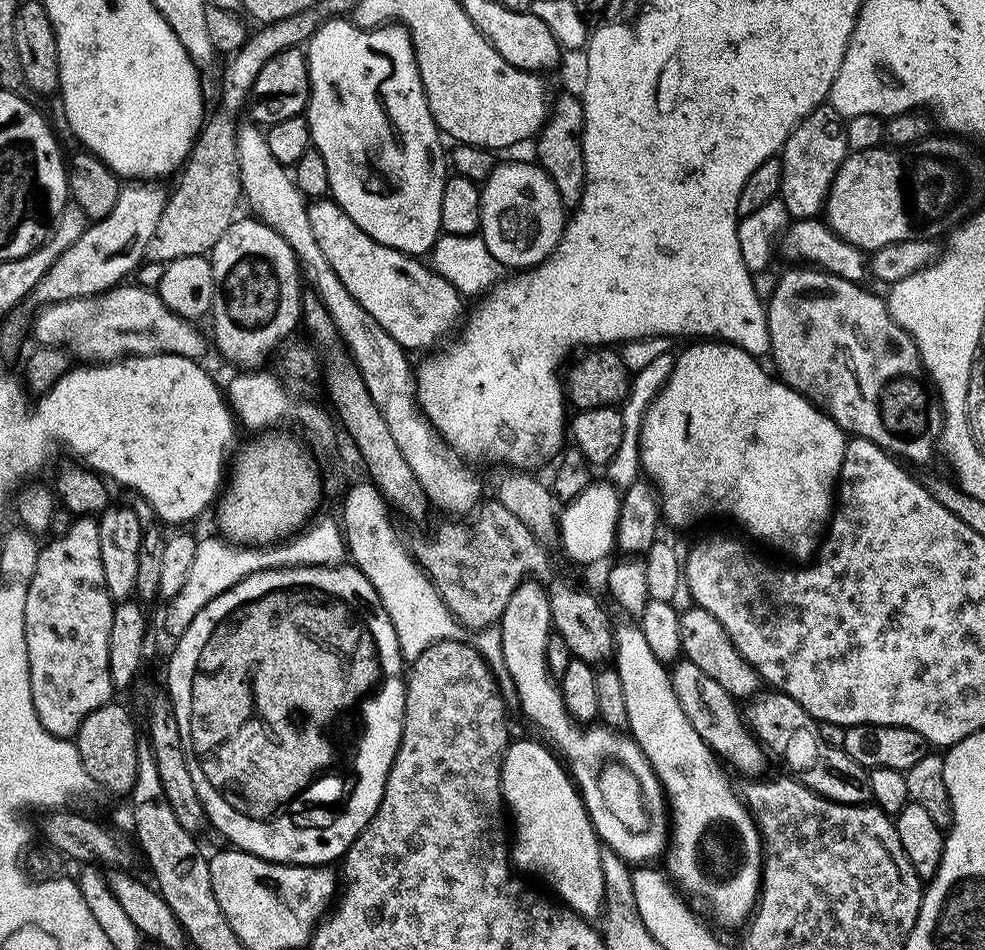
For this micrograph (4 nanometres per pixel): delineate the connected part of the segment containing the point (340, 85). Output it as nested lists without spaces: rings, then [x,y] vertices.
[[[348,18],[327,20],[308,41],[306,55],[310,74],[306,115],[312,135],[311,147],[316,148],[326,162],[331,199],[342,206],[374,242],[417,258],[431,253],[432,245],[442,232],[440,215],[446,148],[444,152],[445,141],[426,102],[408,29],[395,22],[378,28],[360,28]]]

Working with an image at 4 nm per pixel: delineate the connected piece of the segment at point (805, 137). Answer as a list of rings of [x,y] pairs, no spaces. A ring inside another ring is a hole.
[[[825,102],[810,110],[796,129],[788,135],[784,147],[778,153],[782,166],[782,186],[779,200],[786,202],[786,210],[792,220],[810,220],[824,211],[830,186],[849,154],[844,125],[846,117],[834,110],[831,102]]]

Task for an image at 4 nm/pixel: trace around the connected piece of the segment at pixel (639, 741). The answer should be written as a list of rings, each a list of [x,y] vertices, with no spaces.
[[[617,623],[614,628],[614,667],[618,678],[622,678],[622,691],[626,697],[627,731],[630,733],[632,739],[635,740],[636,745],[646,754],[646,758],[650,762],[652,769],[656,771],[656,776],[660,779],[660,784],[664,787],[664,794],[668,798],[668,807],[670,809],[670,843],[666,849],[666,861],[668,860],[668,868],[666,867],[667,875],[671,877],[675,887],[681,893],[687,894],[686,892],[689,892],[690,895],[697,896],[700,900],[705,900],[708,903],[709,910],[716,915],[716,920],[722,927],[732,928],[735,924],[740,923],[740,925],[743,925],[751,917],[760,894],[760,872],[764,869],[764,842],[760,831],[756,829],[756,822],[753,820],[748,807],[744,805],[743,799],[738,795],[737,789],[736,792],[732,789],[732,784],[728,781],[727,776],[729,773],[722,767],[716,753],[712,751],[709,744],[702,742],[702,738],[698,738],[698,730],[694,730],[694,726],[690,726],[690,718],[686,718],[686,713],[682,710],[682,706],[674,694],[672,678],[665,661],[657,658],[654,650],[650,650],[650,645],[646,642],[646,634],[642,634],[639,623],[624,623],[628,624]]]

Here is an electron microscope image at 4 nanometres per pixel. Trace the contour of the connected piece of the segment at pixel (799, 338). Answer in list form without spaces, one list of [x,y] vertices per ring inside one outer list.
[[[792,266],[789,268],[792,269],[790,269],[789,272],[782,273],[780,278],[778,277],[775,281],[776,289],[773,290],[773,296],[766,302],[768,329],[770,330],[770,346],[772,347],[770,356],[771,359],[776,359],[777,369],[775,368],[775,371],[778,373],[779,379],[783,380],[788,387],[793,388],[796,392],[803,393],[805,391],[804,320],[808,320],[808,328],[812,331],[812,340],[816,343],[816,353],[812,356],[812,388],[816,391],[817,397],[815,396],[815,399],[818,401],[819,407],[831,416],[833,422],[836,423],[838,427],[843,428],[845,433],[862,440],[874,442],[880,445],[885,452],[891,454],[893,457],[899,458],[901,461],[909,460],[912,464],[924,464],[932,455],[937,455],[940,435],[944,429],[944,407],[940,404],[939,395],[933,391],[929,381],[926,379],[924,363],[920,360],[920,351],[912,340],[912,335],[902,326],[898,326],[898,322],[894,322],[887,303],[885,303],[881,297],[879,300],[874,293],[867,292],[867,290],[864,289],[865,285],[863,283],[847,280],[846,278],[838,278],[834,274],[824,271],[822,268],[815,266]]]

